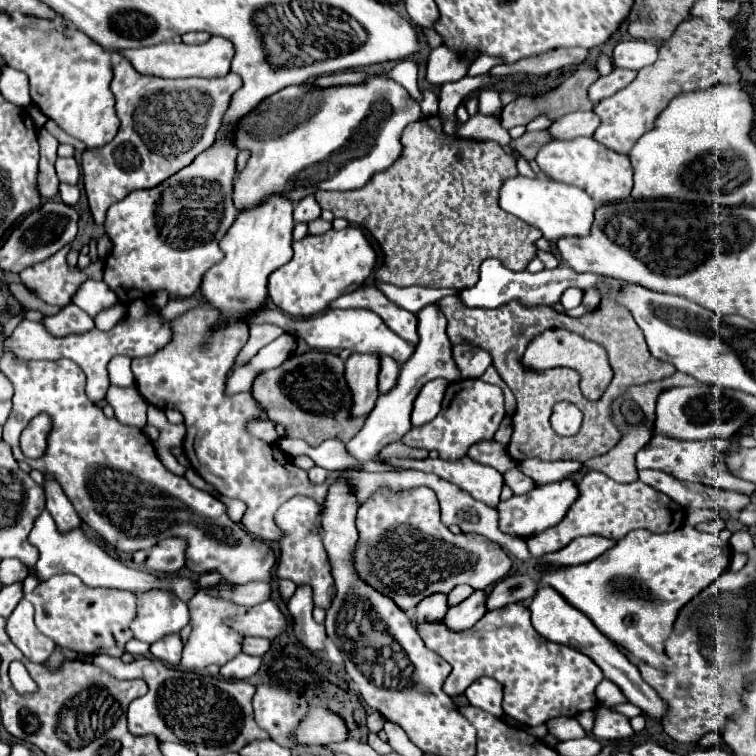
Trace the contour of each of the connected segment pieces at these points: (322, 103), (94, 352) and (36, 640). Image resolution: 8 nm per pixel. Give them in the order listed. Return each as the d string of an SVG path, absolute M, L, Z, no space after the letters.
M368 76L362 84L352 86L336 86L336 88L318 88L312 82L304 82L298 86L288 86L268 96L252 114L246 114L234 136L238 136L238 144L242 150L250 152L248 166L242 174L238 174L234 184L234 204L236 210L252 208L260 204L270 194L284 194L290 200L298 202L308 194L320 190L356 190L364 186L376 172L386 170L400 158L402 130L420 120L422 110L418 102L408 94L408 90L386 78L386 76Z
M136 300L128 306L128 316L118 322L112 330L102 332L98 328L92 328L84 334L68 334L68 336L52 336L42 322L32 322L32 320L22 320L16 330L6 338L4 350L12 350L16 358L20 360L58 360L58 358L68 358L76 362L86 378L86 394L94 404L100 404L106 398L106 390L110 386L108 378L108 362L114 356L128 356L128 358L138 358L138 356L150 356L164 348L172 340L172 322L162 318L160 308L148 308L144 300Z
M24 598L6 618L6 634L32 662L46 662L54 652L54 640L44 636L34 624L34 606Z

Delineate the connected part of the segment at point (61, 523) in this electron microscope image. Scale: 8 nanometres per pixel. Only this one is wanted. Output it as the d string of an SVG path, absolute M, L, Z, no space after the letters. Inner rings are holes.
M44 476L44 492L48 496L48 506L46 510L52 514L52 518L56 520L58 528L68 532L72 528L78 528L82 522L80 522L80 516L76 514L72 502L66 498L62 486L56 482L56 478L52 476Z

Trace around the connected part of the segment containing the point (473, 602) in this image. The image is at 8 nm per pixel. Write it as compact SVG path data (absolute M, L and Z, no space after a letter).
M474 590L468 600L450 606L448 614L444 618L446 626L450 630L466 630L472 628L484 614L486 614L486 592L484 590Z

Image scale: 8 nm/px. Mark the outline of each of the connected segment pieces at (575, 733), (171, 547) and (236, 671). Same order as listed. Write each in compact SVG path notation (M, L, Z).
M554 718L548 720L548 732L554 734L558 740L572 740L572 738L584 738L586 730L576 722L576 718Z
M166 538L148 552L146 566L156 572L178 572L186 564L184 538Z
M238 654L234 660L226 662L220 670L220 676L226 680L244 680L254 676L262 666L260 656L248 656L248 654Z

